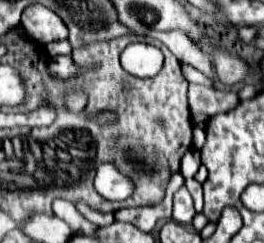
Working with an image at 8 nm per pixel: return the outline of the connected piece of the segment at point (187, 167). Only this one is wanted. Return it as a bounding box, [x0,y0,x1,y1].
[181,149,201,177]

